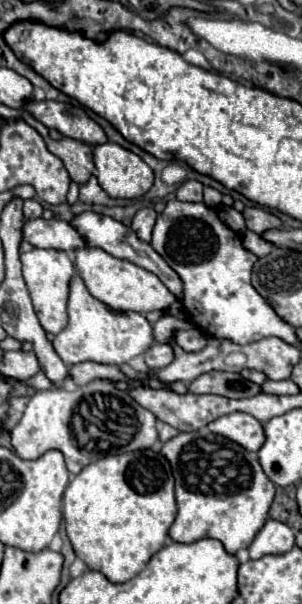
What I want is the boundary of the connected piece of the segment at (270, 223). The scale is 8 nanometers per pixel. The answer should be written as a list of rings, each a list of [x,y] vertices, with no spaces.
[[[247,207],[243,211],[245,215],[245,221],[247,221],[247,227],[255,233],[265,233],[269,229],[283,229],[283,223],[279,217],[275,217],[273,213],[261,209],[261,207]]]

